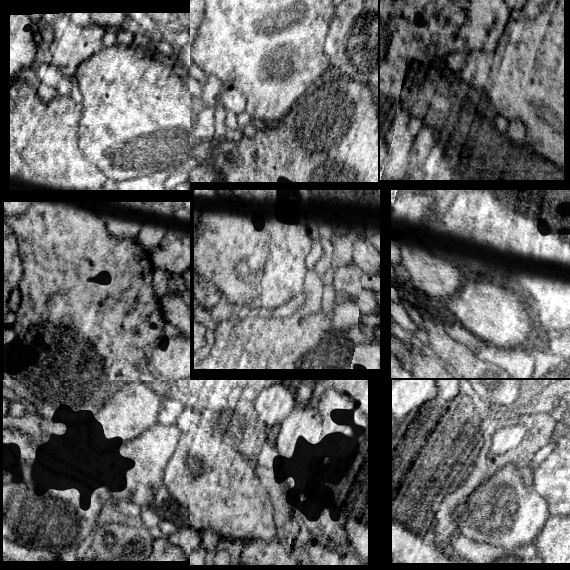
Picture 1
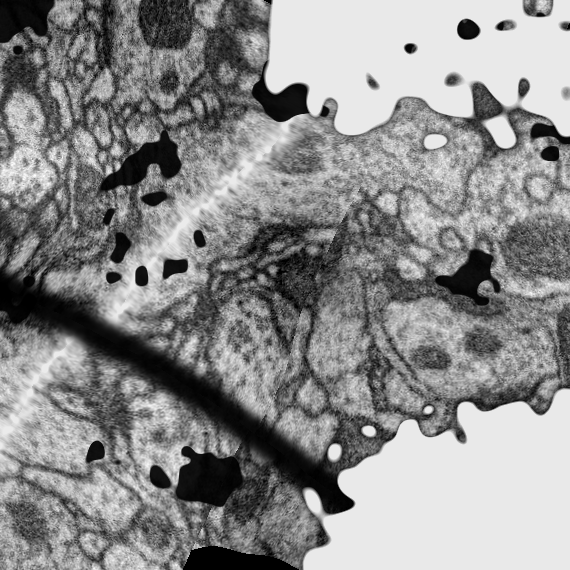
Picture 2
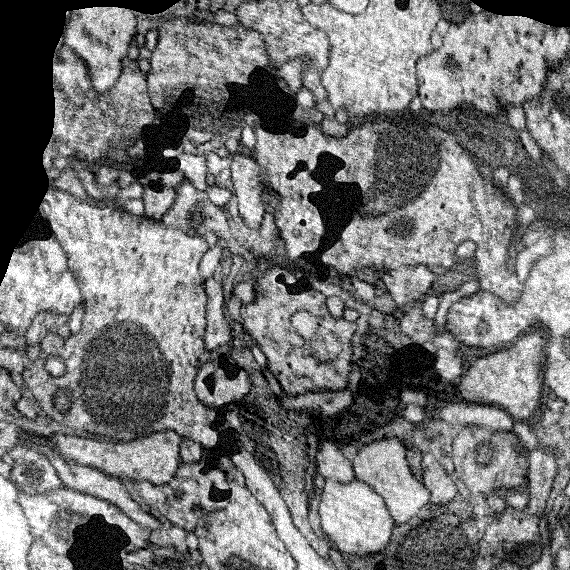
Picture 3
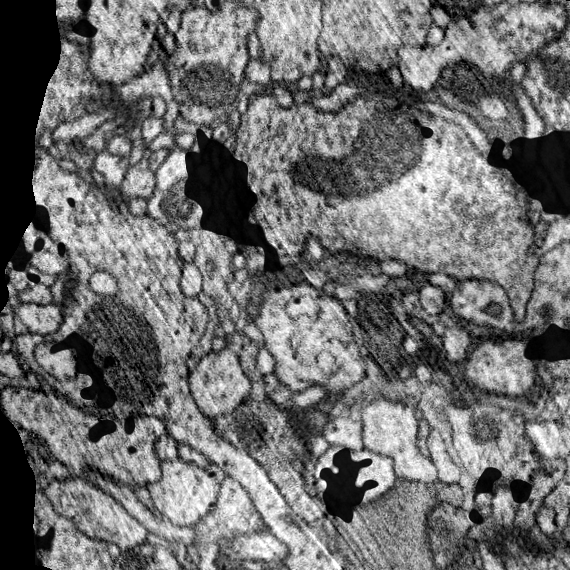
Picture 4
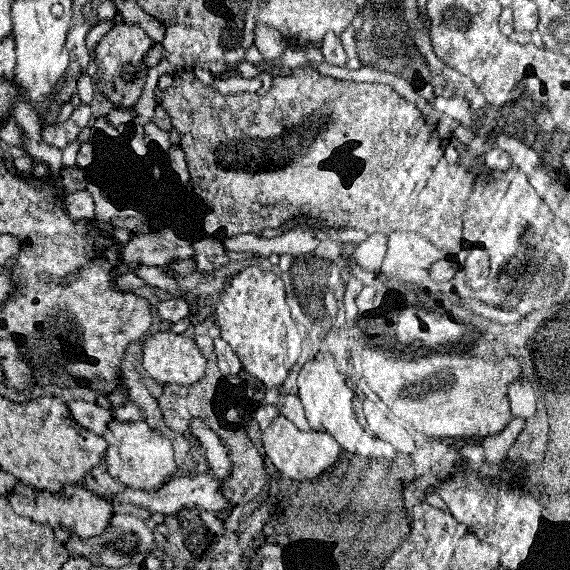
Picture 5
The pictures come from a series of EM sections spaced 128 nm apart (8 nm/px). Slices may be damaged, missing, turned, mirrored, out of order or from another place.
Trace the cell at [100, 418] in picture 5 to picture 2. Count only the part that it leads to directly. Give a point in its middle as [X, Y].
[67, 400]

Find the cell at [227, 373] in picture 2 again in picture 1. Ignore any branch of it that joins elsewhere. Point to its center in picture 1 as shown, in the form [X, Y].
[260, 252]

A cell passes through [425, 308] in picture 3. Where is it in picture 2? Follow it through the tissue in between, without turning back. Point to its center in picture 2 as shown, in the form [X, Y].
[388, 202]

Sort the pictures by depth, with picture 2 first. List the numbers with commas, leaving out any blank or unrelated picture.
2, 5, 4, 3, 1

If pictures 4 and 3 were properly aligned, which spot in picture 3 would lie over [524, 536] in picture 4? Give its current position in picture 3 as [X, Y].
[527, 540]

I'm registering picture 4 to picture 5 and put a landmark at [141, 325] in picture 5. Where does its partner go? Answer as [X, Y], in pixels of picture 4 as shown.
[192, 347]

